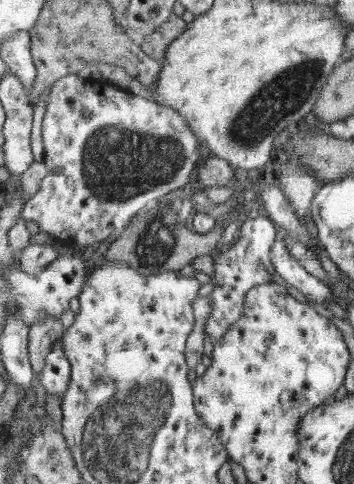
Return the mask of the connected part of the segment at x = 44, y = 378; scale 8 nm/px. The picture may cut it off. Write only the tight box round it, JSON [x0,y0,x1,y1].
[34,341,72,397]

